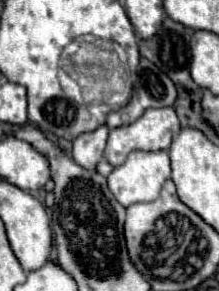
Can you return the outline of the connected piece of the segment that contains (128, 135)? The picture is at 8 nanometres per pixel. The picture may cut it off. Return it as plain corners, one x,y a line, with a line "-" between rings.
150,108
130,126
110,130
104,158
120,166
132,150
168,150
180,122
172,108

